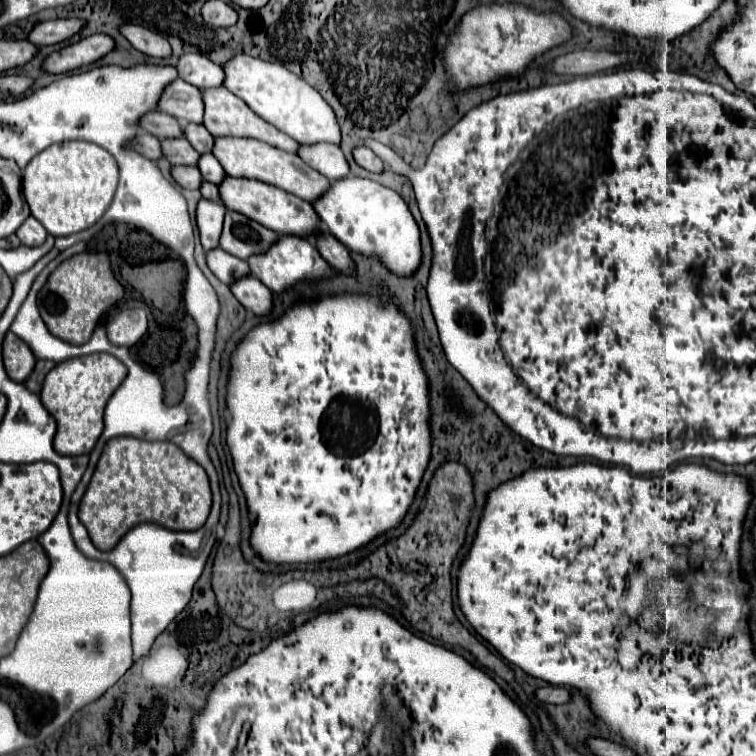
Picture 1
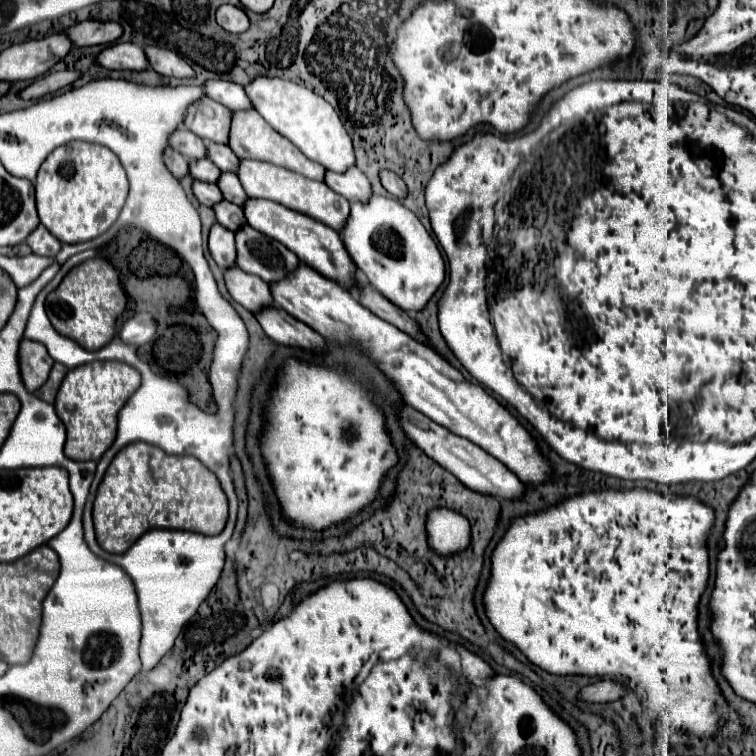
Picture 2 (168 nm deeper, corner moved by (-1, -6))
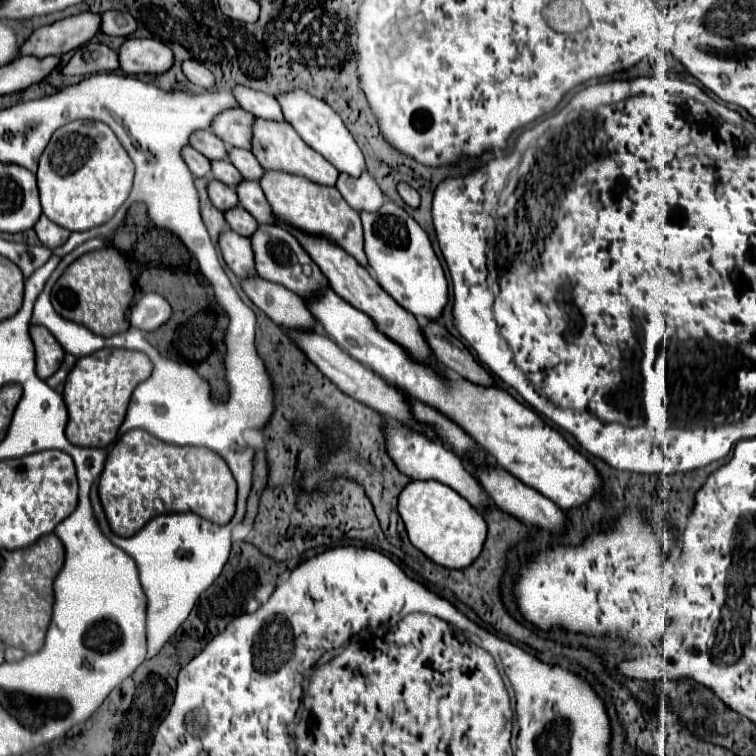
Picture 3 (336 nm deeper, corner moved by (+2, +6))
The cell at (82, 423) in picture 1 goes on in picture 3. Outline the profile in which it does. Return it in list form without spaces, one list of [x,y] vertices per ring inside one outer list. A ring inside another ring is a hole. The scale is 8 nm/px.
[[[101,348],[89,356],[77,360],[73,370],[67,376],[63,400],[69,412],[67,422],[67,440],[75,446],[87,448],[105,448],[109,446],[125,418],[129,398],[139,382],[151,374],[151,360],[143,352],[119,350],[119,348]]]

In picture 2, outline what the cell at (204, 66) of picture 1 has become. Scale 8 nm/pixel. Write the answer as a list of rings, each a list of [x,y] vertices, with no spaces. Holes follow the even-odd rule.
[[[208,80],[204,90],[212,100],[224,104],[230,110],[252,110],[252,100],[248,100],[244,88],[238,84],[228,80]]]

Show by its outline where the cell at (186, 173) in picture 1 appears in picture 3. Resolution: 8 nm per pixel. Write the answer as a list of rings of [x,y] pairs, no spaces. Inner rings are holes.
[[[209,180],[207,192],[209,192],[209,198],[211,198],[213,206],[219,208],[221,212],[237,204],[237,194],[233,192],[233,188],[229,188],[229,186],[225,186],[225,184],[217,182],[217,180]]]

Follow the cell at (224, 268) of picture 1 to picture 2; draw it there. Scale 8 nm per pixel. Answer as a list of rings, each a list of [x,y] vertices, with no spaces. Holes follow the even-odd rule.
[[[230,268],[228,272],[224,272],[224,278],[226,278],[226,288],[228,288],[230,296],[238,304],[242,304],[246,310],[256,314],[262,308],[274,306],[270,286],[264,280],[260,280],[252,274],[246,274],[240,268]]]

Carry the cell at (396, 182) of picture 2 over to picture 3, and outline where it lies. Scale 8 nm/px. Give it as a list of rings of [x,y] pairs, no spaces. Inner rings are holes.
[[[399,182],[399,184],[397,184],[397,192],[399,192],[399,196],[405,200],[405,204],[409,204],[409,206],[419,206],[419,194],[417,194],[409,184]]]

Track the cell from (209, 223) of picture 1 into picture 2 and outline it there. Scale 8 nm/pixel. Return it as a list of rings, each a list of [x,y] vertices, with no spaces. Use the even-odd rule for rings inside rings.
[[[214,224],[210,230],[210,240],[208,240],[210,254],[214,262],[222,270],[230,270],[236,266],[236,242],[234,242],[234,232],[222,228],[220,224]]]

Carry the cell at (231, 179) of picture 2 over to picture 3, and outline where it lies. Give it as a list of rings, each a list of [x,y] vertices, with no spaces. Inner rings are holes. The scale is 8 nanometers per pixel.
[[[241,180],[235,186],[235,192],[239,196],[239,206],[245,208],[247,212],[251,212],[253,218],[259,224],[275,224],[273,210],[269,208],[269,202],[265,200],[265,194],[263,194],[263,190],[259,188],[257,182],[253,182],[253,180]]]

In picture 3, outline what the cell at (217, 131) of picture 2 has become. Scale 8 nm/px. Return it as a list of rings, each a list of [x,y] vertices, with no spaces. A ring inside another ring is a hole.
[[[229,108],[219,112],[211,122],[211,132],[219,136],[227,146],[237,146],[249,150],[249,132],[253,124],[253,114],[243,108]]]

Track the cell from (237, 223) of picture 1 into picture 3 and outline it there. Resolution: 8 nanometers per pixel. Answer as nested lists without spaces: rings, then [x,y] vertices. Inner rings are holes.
[[[259,224],[259,228],[249,240],[251,240],[253,254],[255,254],[255,270],[261,278],[277,282],[297,292],[301,298],[311,296],[319,288],[327,286],[327,278],[321,274],[319,266],[309,258],[309,254],[301,248],[301,244],[287,230],[279,226],[271,226],[271,224]]]

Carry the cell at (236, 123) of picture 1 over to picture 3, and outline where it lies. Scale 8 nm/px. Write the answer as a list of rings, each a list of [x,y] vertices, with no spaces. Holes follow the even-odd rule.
[[[255,118],[253,120],[253,134],[251,134],[251,152],[263,168],[285,170],[291,174],[307,176],[309,180],[313,180],[317,184],[335,186],[335,180],[339,176],[339,172],[323,156],[319,156],[313,148],[309,148],[287,122]]]

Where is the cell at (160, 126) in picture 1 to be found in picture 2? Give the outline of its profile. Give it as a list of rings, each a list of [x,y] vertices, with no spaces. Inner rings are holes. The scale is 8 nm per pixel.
[[[180,128],[170,136],[170,146],[178,150],[188,162],[206,158],[206,142],[186,128]]]

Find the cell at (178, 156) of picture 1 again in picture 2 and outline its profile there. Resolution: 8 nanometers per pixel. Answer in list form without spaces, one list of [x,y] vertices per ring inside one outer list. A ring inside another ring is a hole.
[[[208,158],[204,160],[194,160],[190,162],[190,174],[194,180],[202,180],[202,182],[218,182],[220,178],[220,168],[216,168],[216,164]]]

